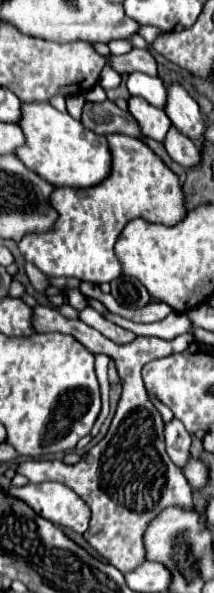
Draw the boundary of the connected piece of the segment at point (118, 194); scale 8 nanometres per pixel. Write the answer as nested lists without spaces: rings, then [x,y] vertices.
[[[109,134],[107,144],[109,152],[113,152],[109,180],[97,184],[97,188],[85,188],[85,192],[77,192],[77,188],[55,188],[49,198],[49,204],[59,214],[53,228],[43,234],[25,234],[17,242],[23,258],[47,276],[77,278],[93,284],[111,282],[121,274],[121,262],[113,246],[129,220],[143,218],[153,224],[173,226],[187,212],[179,178],[149,146],[125,134]]]

